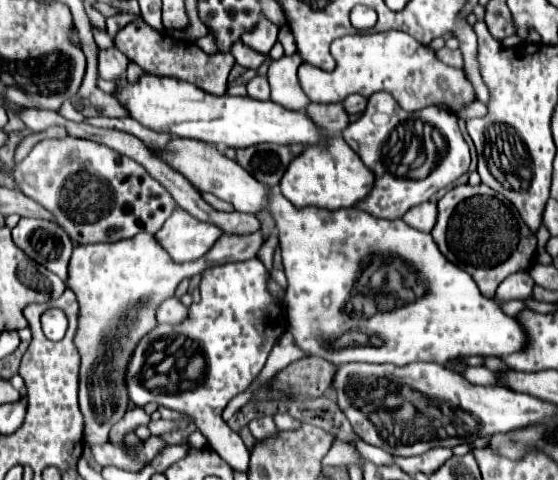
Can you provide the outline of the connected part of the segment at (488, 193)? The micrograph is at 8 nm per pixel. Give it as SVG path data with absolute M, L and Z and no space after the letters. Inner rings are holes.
M460 184L448 190L438 202L438 222L432 230L432 238L450 262L466 270L476 280L486 298L494 298L496 288L506 276L520 268L528 270L536 260L536 236L528 226L524 226L524 222L520 228L516 208L508 200L494 196L494 190L486 184ZM518 242L520 252L516 252Z

